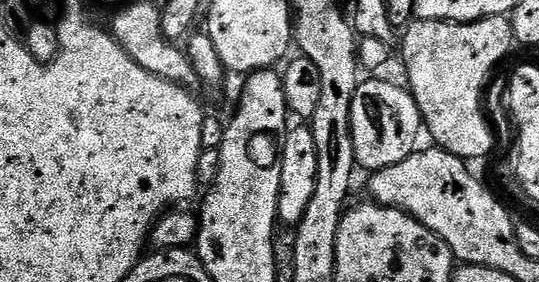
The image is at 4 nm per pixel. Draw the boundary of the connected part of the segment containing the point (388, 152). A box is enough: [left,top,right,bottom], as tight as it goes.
[352,76,422,172]

